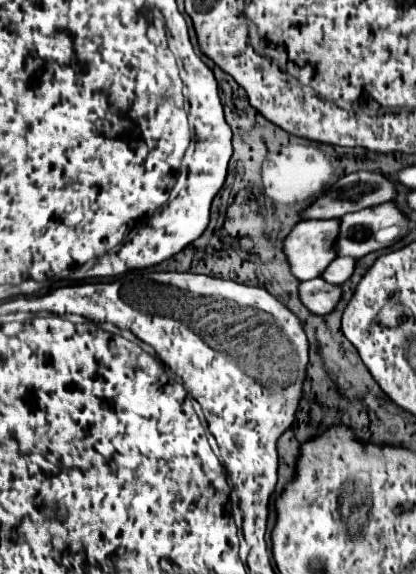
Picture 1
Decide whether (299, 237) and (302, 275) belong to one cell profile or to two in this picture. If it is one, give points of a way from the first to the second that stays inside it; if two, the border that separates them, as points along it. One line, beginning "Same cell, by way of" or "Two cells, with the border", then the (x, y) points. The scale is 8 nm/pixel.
Same cell, by way of (302, 256)

